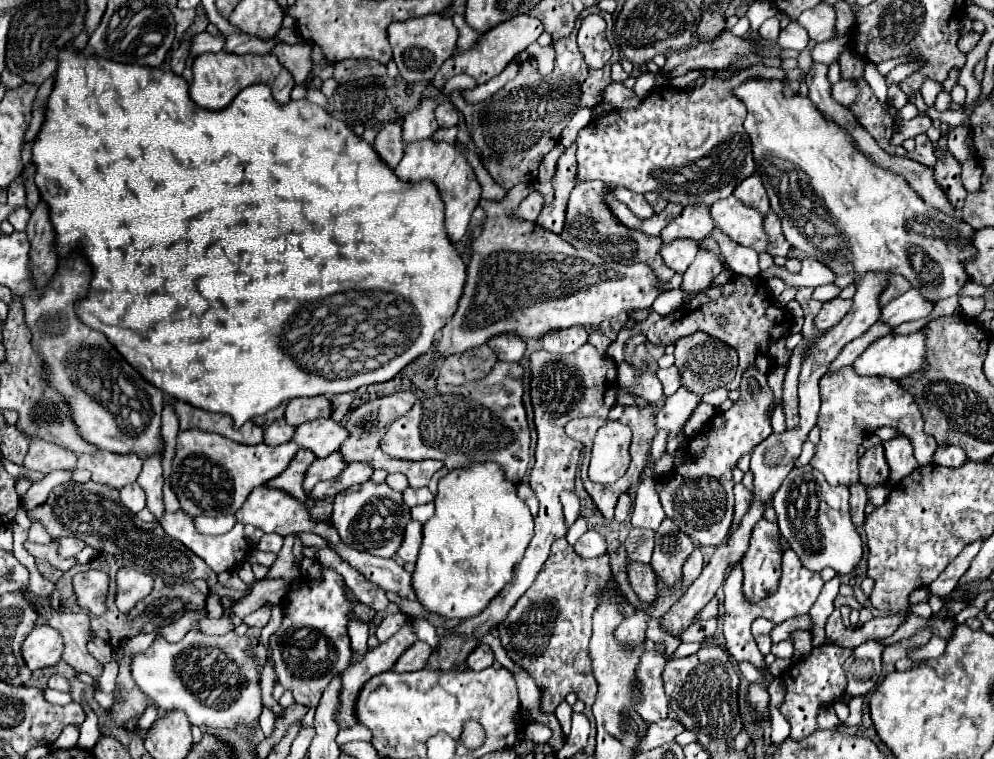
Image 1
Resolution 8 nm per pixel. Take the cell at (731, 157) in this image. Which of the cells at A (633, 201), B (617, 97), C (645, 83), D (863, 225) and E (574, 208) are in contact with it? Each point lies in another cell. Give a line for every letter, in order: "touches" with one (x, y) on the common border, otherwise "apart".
A: touches (628, 189)
B: touches (629, 108)
C: touches (649, 94)
D: touches (746, 120)
E: touches (593, 180)

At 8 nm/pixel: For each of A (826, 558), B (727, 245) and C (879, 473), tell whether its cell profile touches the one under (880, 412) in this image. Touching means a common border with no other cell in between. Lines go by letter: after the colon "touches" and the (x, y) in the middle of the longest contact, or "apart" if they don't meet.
A: touches (825, 477)
B: apart
C: touches (858, 470)

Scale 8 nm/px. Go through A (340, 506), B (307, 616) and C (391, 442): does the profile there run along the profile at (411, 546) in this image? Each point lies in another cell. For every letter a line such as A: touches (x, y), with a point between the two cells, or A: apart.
A: touches (403, 536)
B: apart
C: apart

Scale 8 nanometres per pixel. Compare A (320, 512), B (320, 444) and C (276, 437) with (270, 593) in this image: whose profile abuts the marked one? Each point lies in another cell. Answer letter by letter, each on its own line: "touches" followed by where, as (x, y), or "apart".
A: apart
B: apart
C: apart

